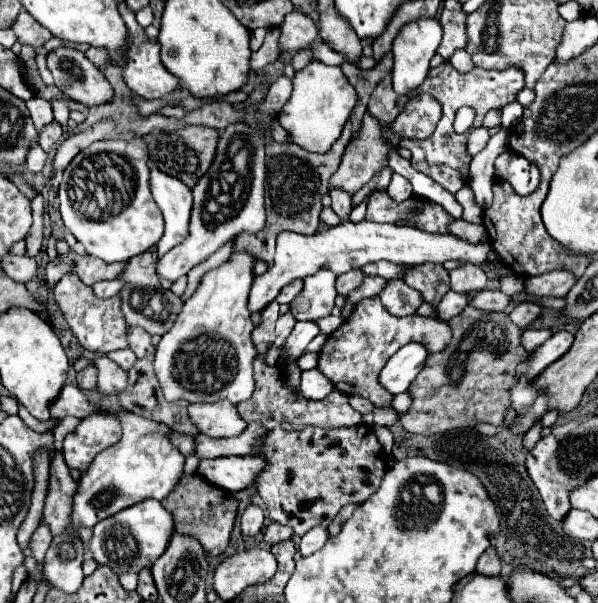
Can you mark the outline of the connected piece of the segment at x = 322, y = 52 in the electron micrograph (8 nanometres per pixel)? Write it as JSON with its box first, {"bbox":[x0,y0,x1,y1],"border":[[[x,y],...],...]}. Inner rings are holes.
{"bbox":[312,41,346,65],"border":[[[316,41],[312,45],[312,49],[314,49],[314,59],[318,59],[318,61],[322,61],[326,65],[342,65],[342,63],[346,63],[346,57],[342,53],[334,51],[330,45],[326,45],[322,41]]]}

